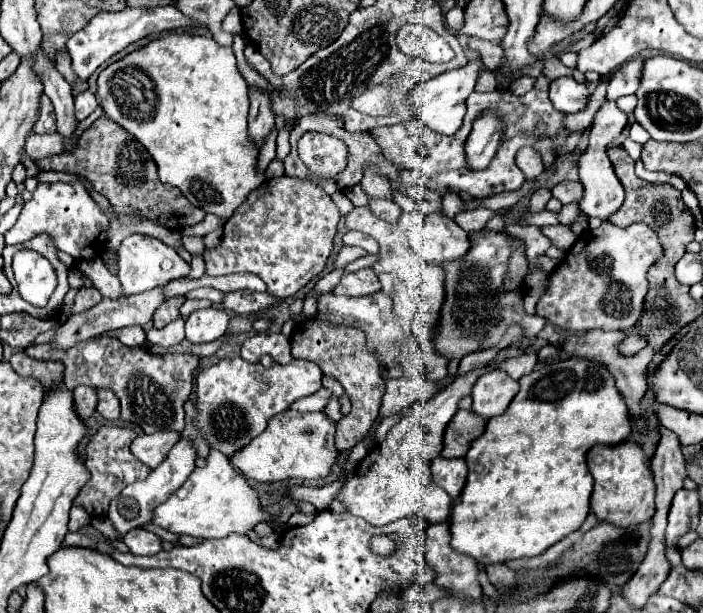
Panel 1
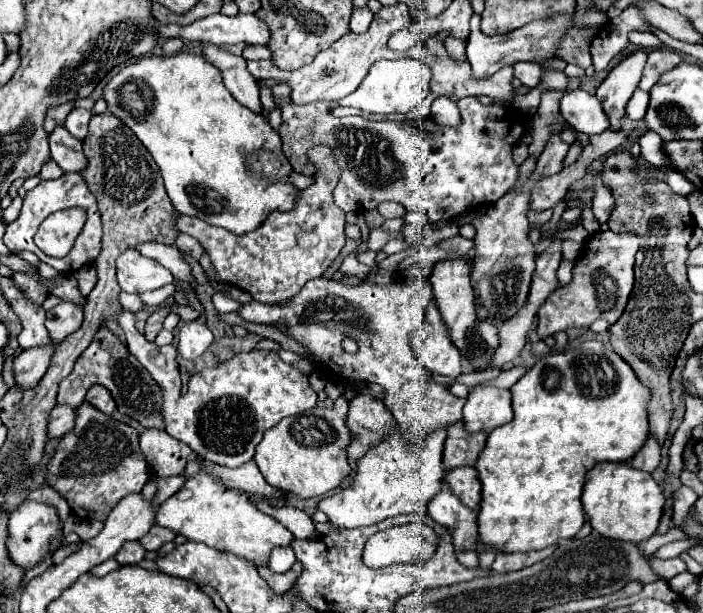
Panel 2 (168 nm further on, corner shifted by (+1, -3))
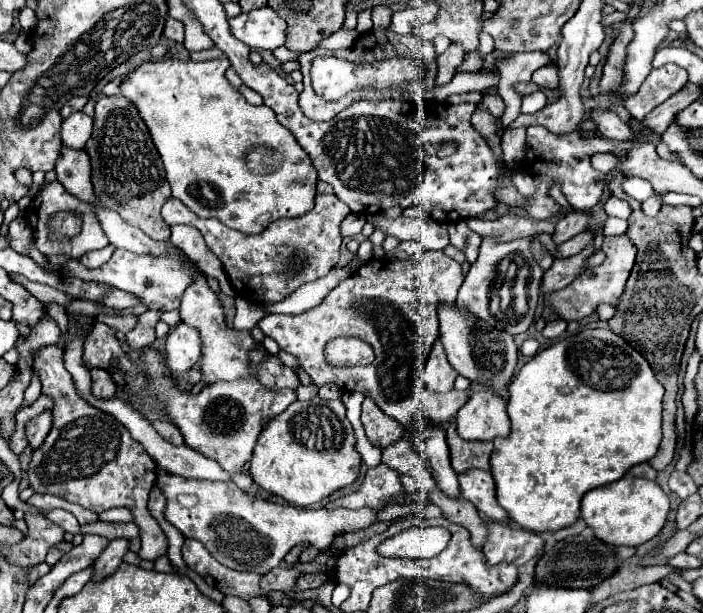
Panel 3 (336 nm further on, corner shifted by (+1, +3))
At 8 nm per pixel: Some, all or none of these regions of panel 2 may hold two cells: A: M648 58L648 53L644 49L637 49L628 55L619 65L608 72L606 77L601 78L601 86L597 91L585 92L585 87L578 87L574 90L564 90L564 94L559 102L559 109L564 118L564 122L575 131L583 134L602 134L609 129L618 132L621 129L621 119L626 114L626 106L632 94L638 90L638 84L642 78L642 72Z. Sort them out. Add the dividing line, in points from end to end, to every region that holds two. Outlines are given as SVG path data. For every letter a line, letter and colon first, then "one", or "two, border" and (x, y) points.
A: two, border (593, 92), (601, 104), (608, 120), (609, 128)

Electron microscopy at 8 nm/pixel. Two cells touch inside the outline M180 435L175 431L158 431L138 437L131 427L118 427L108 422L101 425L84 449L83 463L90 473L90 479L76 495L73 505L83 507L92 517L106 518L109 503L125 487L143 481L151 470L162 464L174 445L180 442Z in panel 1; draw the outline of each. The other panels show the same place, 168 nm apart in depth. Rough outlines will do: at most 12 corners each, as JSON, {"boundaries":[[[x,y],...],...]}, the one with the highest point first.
{"boundaries":[[[106,422],[82,457],[90,479],[73,505],[106,518],[109,503],[151,472],[137,433]],[[175,431],[140,435],[131,451],[153,470],[180,442]]]}

